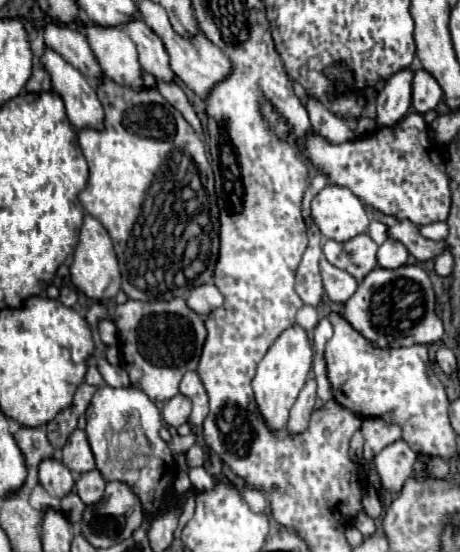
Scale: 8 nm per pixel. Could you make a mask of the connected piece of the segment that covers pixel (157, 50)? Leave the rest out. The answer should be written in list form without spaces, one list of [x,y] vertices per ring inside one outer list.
[[[138,18],[128,22],[124,28],[126,28],[128,36],[134,40],[134,44],[138,46],[138,60],[140,60],[140,66],[144,68],[144,72],[152,74],[160,82],[174,82],[176,74],[170,68],[168,52],[166,52],[162,40]]]

